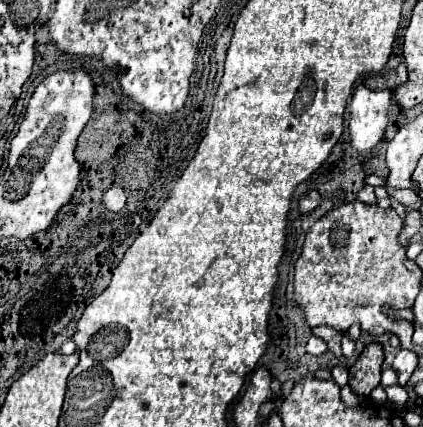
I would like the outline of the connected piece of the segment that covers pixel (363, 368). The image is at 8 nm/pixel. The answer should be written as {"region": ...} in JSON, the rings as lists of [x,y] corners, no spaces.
{"region":[[[368,344],[354,366],[348,370],[348,386],[356,396],[370,396],[370,392],[380,384],[380,366],[384,352],[380,344]]]}

